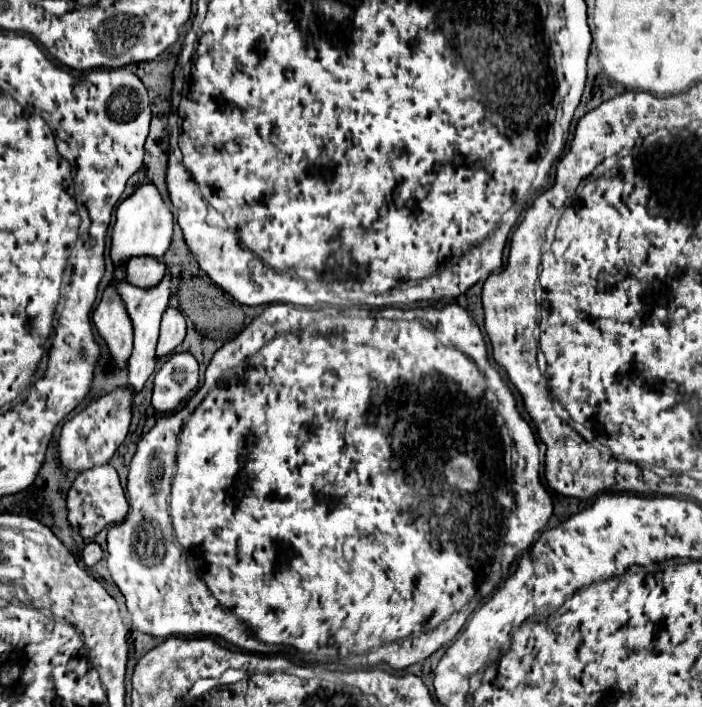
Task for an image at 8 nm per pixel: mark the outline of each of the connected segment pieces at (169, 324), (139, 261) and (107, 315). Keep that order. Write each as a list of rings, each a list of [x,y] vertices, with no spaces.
[[[168,307],[162,317],[160,339],[158,339],[158,347],[156,347],[156,361],[170,355],[184,341],[184,335],[186,335],[186,321],[184,321],[182,313],[178,309]]]
[[[134,257],[126,267],[126,281],[134,287],[150,289],[162,281],[164,273],[166,273],[166,267],[162,261],[154,257]]]
[[[112,285],[104,291],[102,301],[94,311],[94,325],[108,347],[110,363],[116,369],[124,369],[132,353],[132,321]]]

